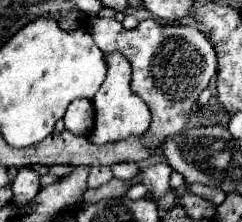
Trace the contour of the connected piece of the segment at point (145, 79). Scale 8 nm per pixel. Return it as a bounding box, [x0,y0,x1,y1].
[90,19,216,147]

